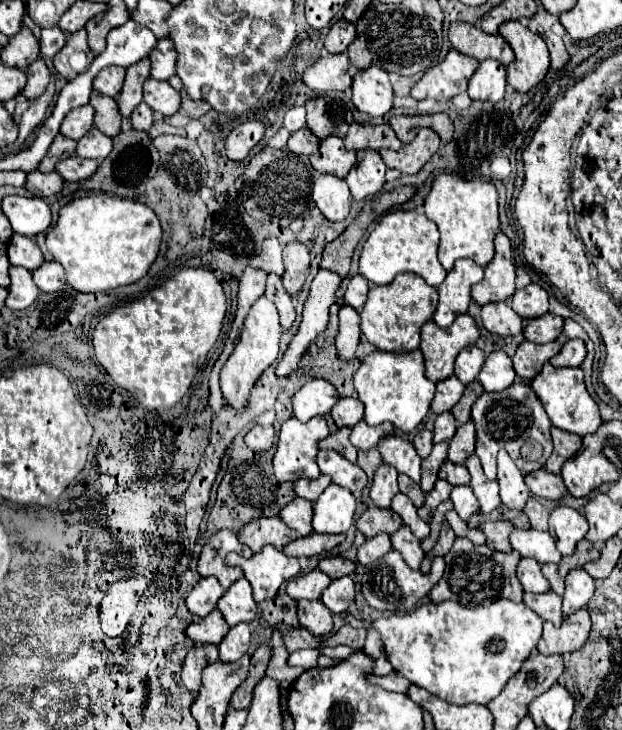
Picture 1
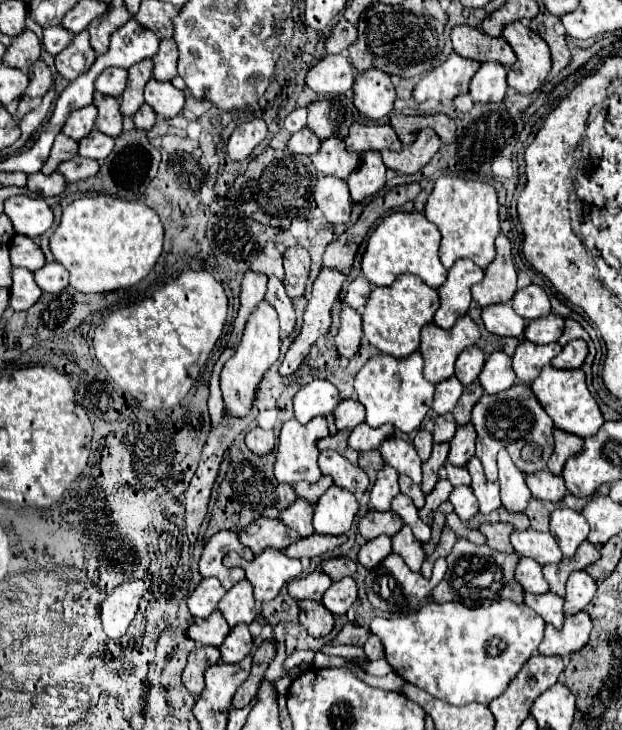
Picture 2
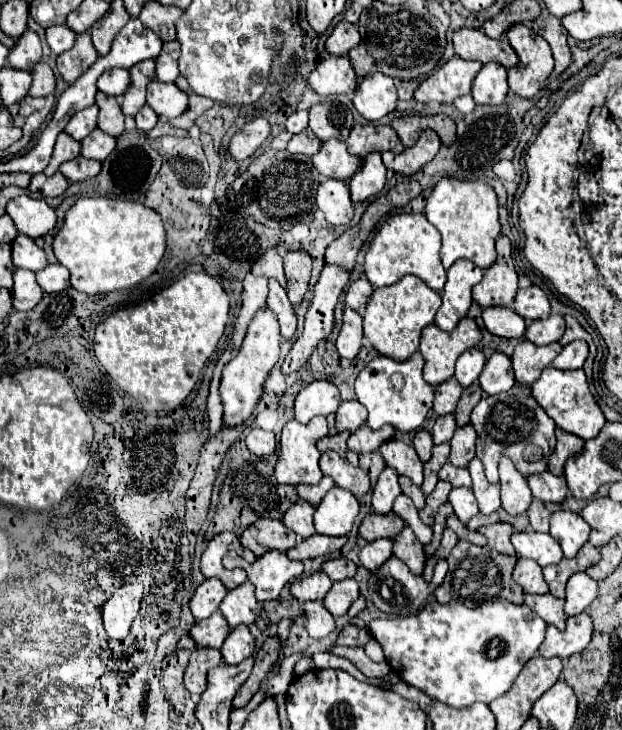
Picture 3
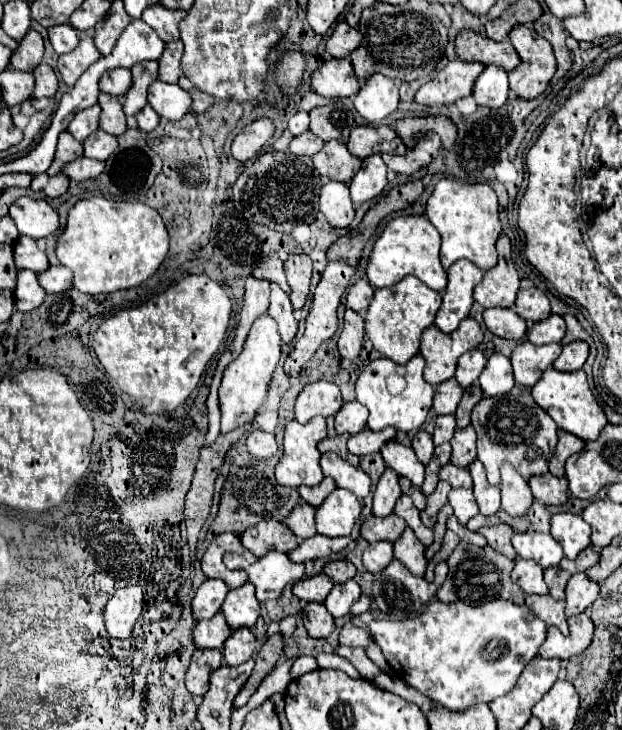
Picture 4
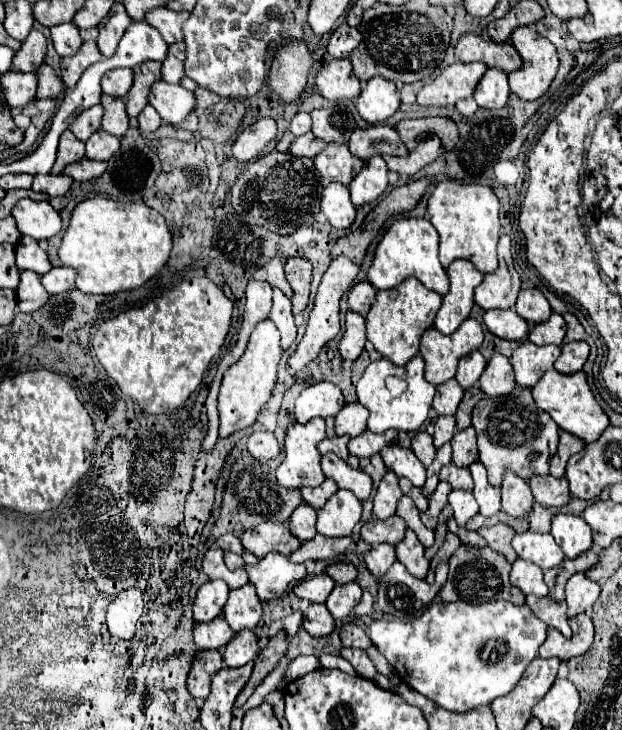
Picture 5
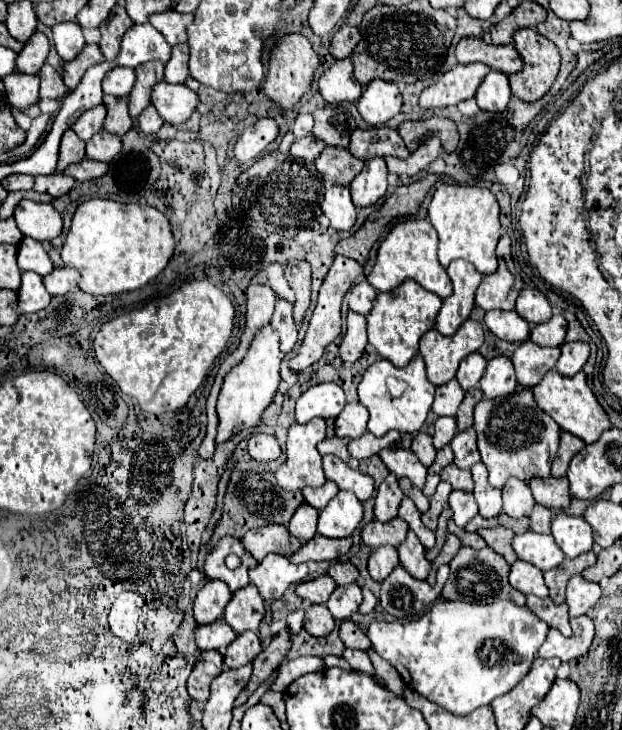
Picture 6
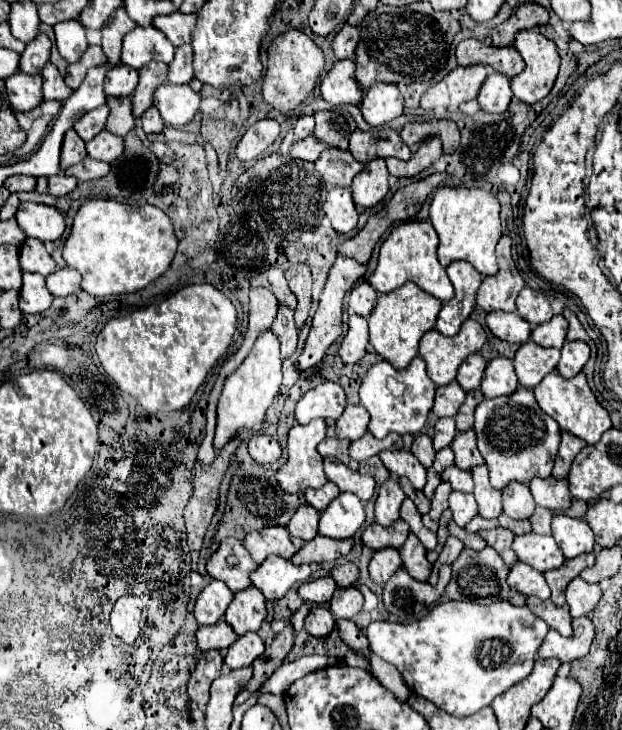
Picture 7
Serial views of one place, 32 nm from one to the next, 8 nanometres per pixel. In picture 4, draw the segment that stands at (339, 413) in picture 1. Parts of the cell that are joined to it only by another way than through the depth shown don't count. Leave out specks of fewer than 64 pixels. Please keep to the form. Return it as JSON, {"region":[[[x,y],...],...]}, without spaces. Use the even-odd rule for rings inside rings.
{"region":[[[346,402],[344,408],[340,408],[340,412],[336,414],[336,432],[338,434],[350,434],[354,436],[356,432],[366,428],[366,418],[368,418],[368,410],[358,402]]]}

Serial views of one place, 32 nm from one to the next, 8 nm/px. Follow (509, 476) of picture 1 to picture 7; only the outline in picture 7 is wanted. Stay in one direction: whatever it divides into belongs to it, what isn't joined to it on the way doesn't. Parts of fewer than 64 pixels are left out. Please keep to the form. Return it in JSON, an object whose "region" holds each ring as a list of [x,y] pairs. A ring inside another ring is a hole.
{"region":[[[510,482],[502,490],[502,500],[504,500],[504,514],[514,520],[528,520],[534,514],[536,502],[530,494],[528,484]]]}

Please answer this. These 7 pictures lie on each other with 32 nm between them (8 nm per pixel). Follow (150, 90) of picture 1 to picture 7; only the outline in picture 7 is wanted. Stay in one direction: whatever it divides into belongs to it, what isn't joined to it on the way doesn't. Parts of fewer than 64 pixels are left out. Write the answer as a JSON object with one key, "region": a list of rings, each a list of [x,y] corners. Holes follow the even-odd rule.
{"region":[[[162,84],[154,94],[154,106],[160,110],[164,122],[174,128],[190,124],[200,112],[200,102],[200,94],[194,92],[188,84]]]}

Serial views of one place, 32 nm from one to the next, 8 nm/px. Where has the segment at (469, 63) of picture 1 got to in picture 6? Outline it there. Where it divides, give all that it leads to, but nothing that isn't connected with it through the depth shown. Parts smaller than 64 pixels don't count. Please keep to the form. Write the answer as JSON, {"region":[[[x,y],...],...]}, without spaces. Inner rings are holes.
{"region":[[[456,64],[452,70],[442,74],[438,82],[428,86],[420,94],[420,108],[446,108],[456,106],[462,100],[470,100],[476,96],[476,88],[480,80],[492,72],[492,68],[484,64]]]}

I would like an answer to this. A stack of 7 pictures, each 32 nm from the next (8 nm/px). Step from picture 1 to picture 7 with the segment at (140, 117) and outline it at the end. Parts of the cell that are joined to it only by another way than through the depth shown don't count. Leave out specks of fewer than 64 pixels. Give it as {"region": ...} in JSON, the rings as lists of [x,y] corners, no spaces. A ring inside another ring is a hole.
{"region":[[[150,106],[142,114],[140,122],[142,122],[142,128],[144,128],[146,134],[160,134],[164,130],[164,120],[162,120],[162,116],[160,116],[160,112],[158,112],[156,106]]]}

